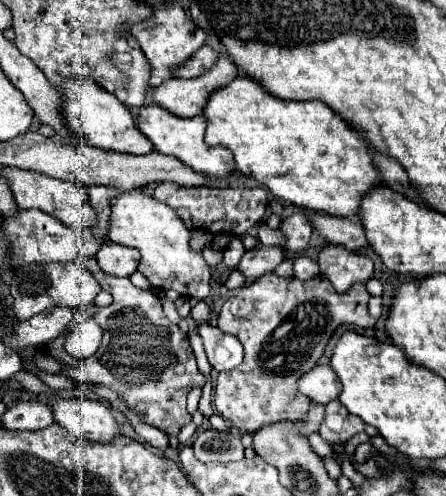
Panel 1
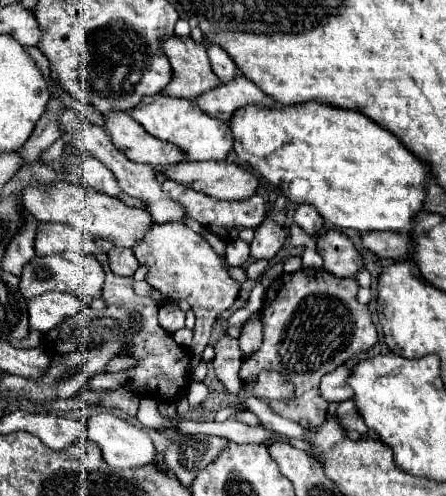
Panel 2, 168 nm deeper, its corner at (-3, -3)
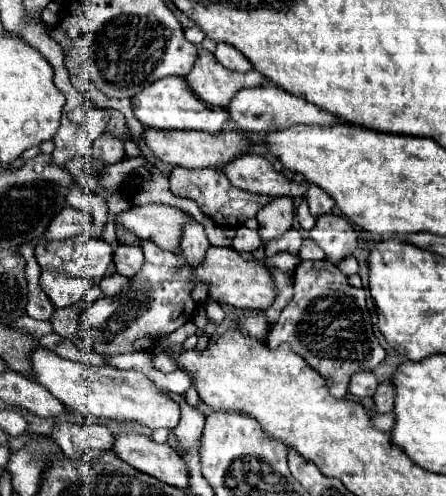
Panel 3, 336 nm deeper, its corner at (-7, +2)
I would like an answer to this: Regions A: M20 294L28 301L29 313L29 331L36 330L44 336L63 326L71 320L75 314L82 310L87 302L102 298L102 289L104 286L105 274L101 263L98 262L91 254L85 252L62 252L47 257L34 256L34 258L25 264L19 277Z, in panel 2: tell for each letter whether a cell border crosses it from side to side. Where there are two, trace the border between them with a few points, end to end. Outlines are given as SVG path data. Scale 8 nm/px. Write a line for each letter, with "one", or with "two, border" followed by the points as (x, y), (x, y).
A: two, border (28, 301), (46, 291), (53, 290), (73, 293), (86, 302)

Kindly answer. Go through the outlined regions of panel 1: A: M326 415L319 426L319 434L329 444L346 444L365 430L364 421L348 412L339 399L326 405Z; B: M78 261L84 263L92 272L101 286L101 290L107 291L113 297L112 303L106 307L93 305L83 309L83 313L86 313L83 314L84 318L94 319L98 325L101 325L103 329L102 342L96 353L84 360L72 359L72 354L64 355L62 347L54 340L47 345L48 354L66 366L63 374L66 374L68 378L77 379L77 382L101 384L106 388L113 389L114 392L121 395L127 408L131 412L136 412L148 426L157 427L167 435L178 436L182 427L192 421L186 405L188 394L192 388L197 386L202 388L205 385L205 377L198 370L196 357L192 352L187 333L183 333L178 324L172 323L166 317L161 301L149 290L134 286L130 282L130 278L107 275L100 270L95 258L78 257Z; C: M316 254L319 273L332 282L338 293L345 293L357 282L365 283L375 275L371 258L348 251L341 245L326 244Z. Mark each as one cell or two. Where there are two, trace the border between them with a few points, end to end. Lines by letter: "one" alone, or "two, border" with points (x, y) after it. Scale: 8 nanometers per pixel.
A: one
B: one
C: one

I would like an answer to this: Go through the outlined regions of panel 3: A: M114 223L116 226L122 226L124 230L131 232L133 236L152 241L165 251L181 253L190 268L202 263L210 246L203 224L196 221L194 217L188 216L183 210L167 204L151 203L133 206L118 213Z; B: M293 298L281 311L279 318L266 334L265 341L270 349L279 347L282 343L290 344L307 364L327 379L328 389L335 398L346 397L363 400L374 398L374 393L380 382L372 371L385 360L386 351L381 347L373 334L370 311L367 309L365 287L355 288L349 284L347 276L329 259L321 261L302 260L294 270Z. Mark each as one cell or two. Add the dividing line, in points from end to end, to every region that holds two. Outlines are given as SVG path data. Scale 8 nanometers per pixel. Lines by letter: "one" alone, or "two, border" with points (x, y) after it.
A: two, border (188, 216), (182, 227), (179, 252)
B: two, border (371, 372), (358, 372), (349, 381), (349, 396)

